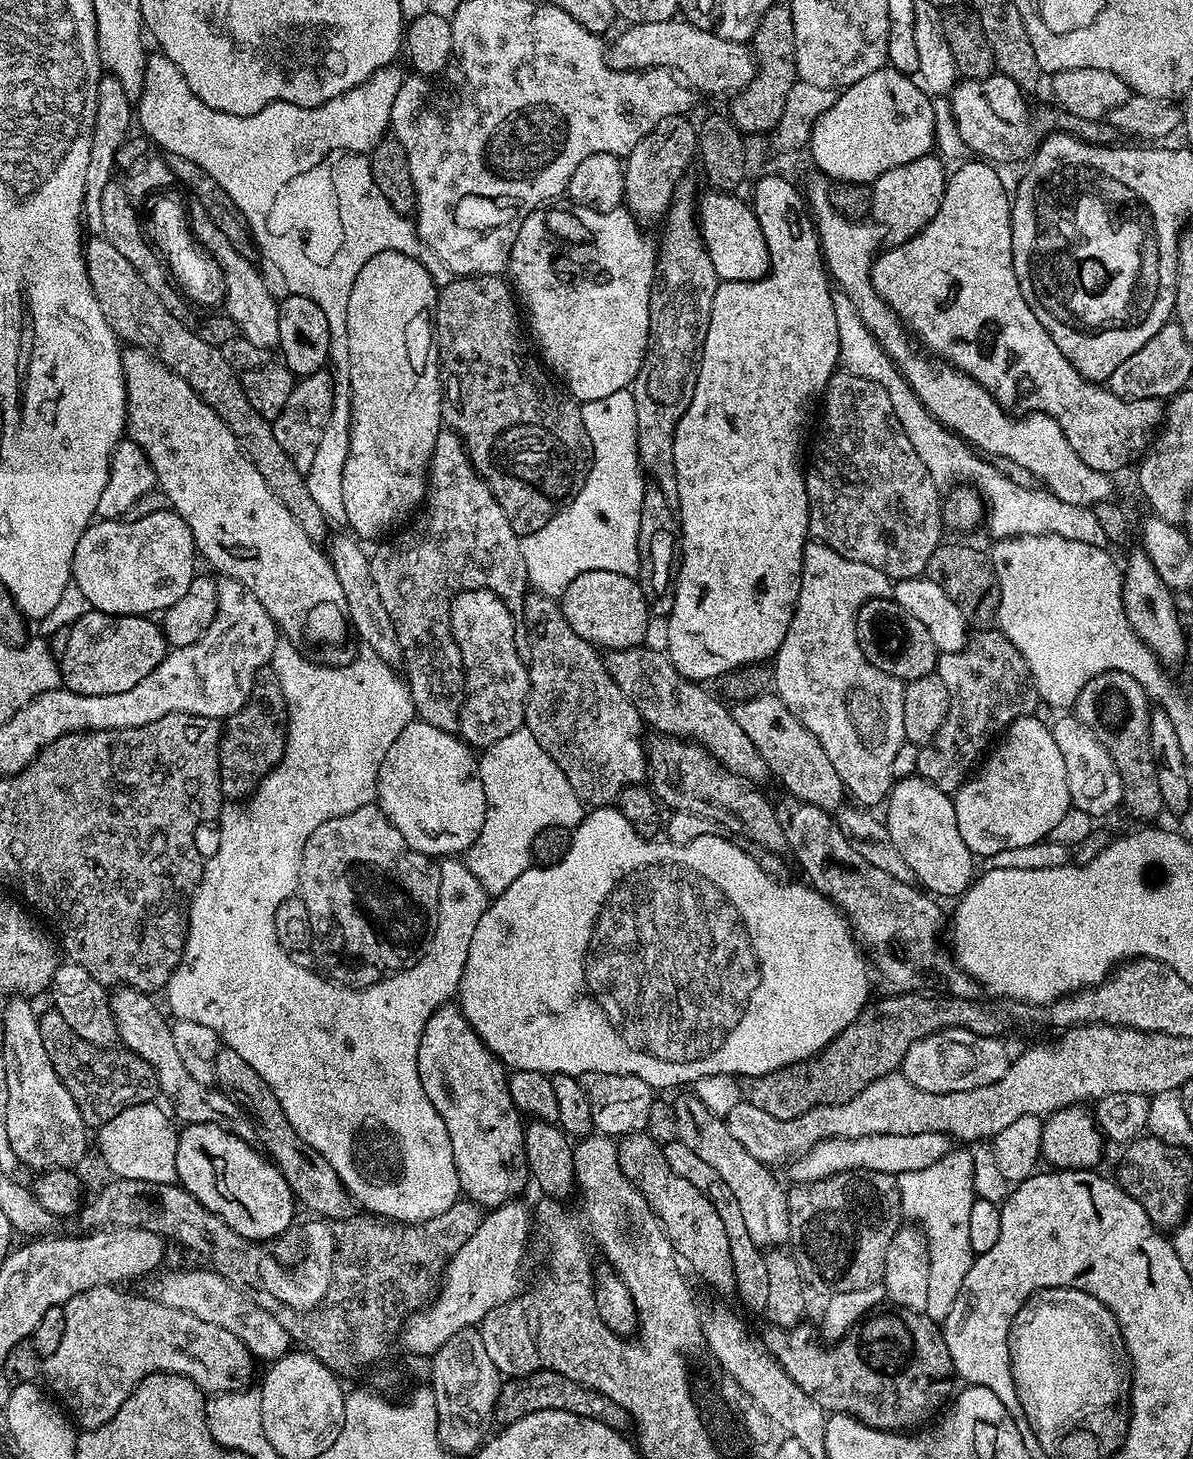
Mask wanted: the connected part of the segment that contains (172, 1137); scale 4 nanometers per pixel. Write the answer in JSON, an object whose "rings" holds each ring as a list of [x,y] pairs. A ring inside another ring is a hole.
{"rings":[[[139,1103],[137,1106],[127,1107],[117,1117],[97,1129],[98,1148],[103,1162],[112,1172],[113,1177],[121,1180],[148,1181],[155,1184],[173,1184],[177,1181],[177,1146],[180,1141],[179,1129],[173,1117],[158,1106],[159,1103]]]}

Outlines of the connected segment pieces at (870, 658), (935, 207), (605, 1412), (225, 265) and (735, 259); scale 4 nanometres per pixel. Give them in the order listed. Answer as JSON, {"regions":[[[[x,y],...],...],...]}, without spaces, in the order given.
{"regions":[[[[891,597],[872,599],[859,608],[856,633],[866,660],[883,673],[905,682],[935,673],[938,653],[930,630]]],[[[929,154],[914,162],[894,166],[894,170],[886,170],[886,174],[872,181],[870,216],[882,229],[889,245],[895,246],[906,242],[912,236],[917,236],[932,221],[934,214],[938,214],[942,206],[946,183],[943,162],[945,163],[939,155]]],[[[554,1370],[531,1372],[528,1376],[513,1376],[501,1383],[498,1402],[494,1406],[494,1420],[497,1425],[513,1424],[518,1422],[518,1418],[526,1418],[526,1414],[538,1414],[538,1410],[562,1410],[570,1414],[578,1414],[578,1418],[597,1420],[610,1426],[616,1432],[624,1432],[630,1424],[628,1412],[622,1410],[614,1402],[610,1402],[610,1398],[598,1394],[598,1390],[590,1390],[586,1386],[566,1378],[566,1374],[558,1374]]],[[[201,218],[194,224],[196,241],[204,246],[218,262],[222,274],[225,276],[225,294],[222,303],[223,311],[236,323],[239,335],[249,339],[250,342],[265,350],[272,350],[280,343],[278,338],[278,310],[280,309],[277,297],[272,297],[264,276],[255,267],[253,261],[242,258],[234,246],[230,246],[226,234],[214,226],[214,222]]],[[[708,190],[698,200],[698,223],[710,262],[714,262],[714,270],[721,281],[761,280],[768,275],[770,265],[766,238],[747,199],[739,200],[732,192]]]]}

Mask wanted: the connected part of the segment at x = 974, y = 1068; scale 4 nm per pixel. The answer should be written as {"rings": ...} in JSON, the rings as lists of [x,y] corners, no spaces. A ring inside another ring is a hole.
{"rings":[[[947,1028],[938,1032],[938,1038],[942,1042],[946,1042],[946,1048],[952,1052],[930,1052],[928,1046],[922,1041],[914,1042],[914,1046],[910,1046],[910,1050],[906,1050],[906,1058],[902,1065],[904,1076],[910,1081],[914,1082],[914,1086],[918,1086],[918,1090],[926,1090],[934,1094],[946,1094],[947,1092],[957,1092],[958,1090],[974,1090],[978,1086],[990,1086],[994,1082],[998,1082],[998,1078],[1002,1078],[1002,1074],[1006,1074],[1010,1063],[1010,1055],[999,1043],[1001,1042],[995,1036],[979,1036],[965,1028]],[[934,1054],[952,1054],[952,1056],[934,1056]],[[964,1054],[964,1064],[960,1062],[952,1062],[952,1070],[964,1074],[962,1078],[956,1078],[948,1072],[948,1060],[958,1060]],[[986,1070],[986,1082],[982,1078]],[[974,1074],[980,1074],[978,1078]]]}

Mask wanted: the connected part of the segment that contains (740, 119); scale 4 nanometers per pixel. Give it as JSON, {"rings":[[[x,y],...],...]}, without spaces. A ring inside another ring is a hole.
{"rings":[[[774,2],[760,16],[756,30],[750,37],[750,47],[756,58],[756,77],[741,92],[731,97],[730,119],[741,133],[763,132],[768,134],[779,126],[786,96],[793,83],[798,80],[794,38],[792,6],[787,2]]]}

